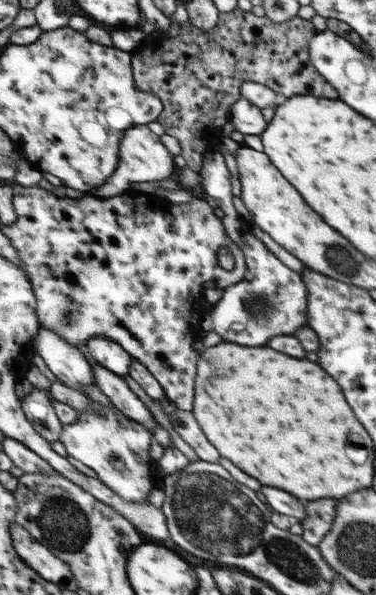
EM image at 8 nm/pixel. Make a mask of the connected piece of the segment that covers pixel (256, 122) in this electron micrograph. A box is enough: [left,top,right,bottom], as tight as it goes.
[231,97,270,136]

